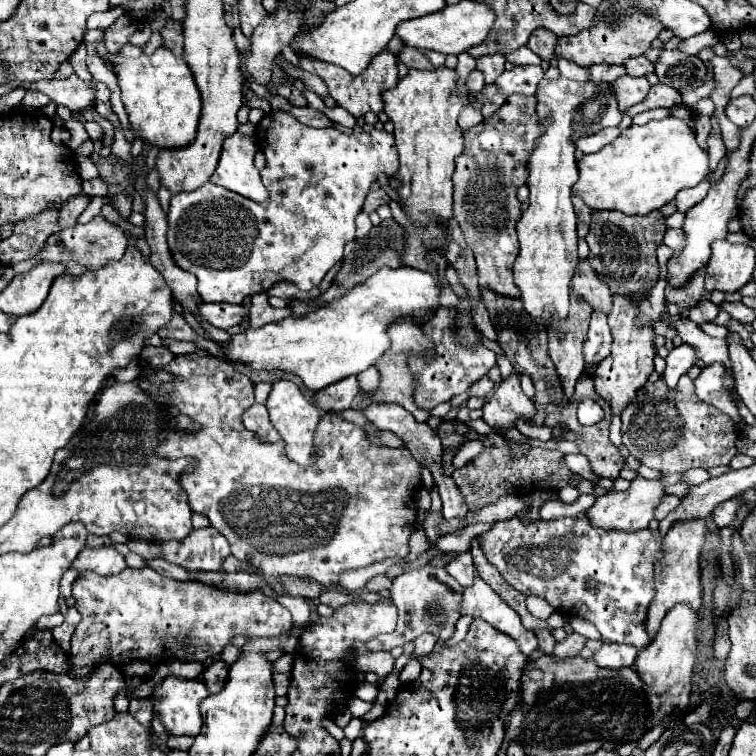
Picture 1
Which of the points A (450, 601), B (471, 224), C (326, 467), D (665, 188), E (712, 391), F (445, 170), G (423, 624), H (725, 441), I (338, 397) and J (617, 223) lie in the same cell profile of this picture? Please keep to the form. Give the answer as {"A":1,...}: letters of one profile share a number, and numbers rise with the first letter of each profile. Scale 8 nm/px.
{"A":1,"B":2,"C":3,"D":4,"E":5,"F":6,"G":1,"H":7,"I":8,"J":9}

